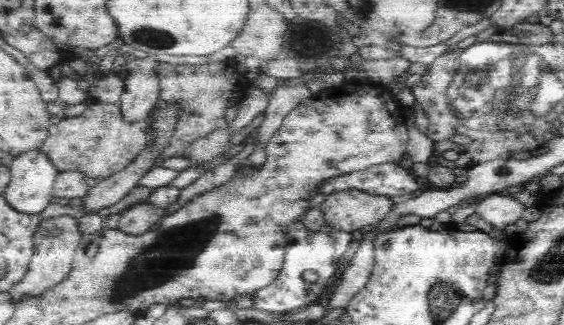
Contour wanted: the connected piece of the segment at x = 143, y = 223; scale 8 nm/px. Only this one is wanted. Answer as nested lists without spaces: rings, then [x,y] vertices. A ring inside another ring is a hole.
[[[139,203],[120,212],[117,228],[128,235],[144,233],[156,221],[162,219],[163,209]]]

